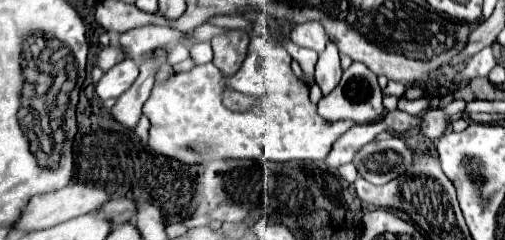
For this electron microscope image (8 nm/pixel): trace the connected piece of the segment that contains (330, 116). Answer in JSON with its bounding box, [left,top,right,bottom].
[317,63,385,123]

